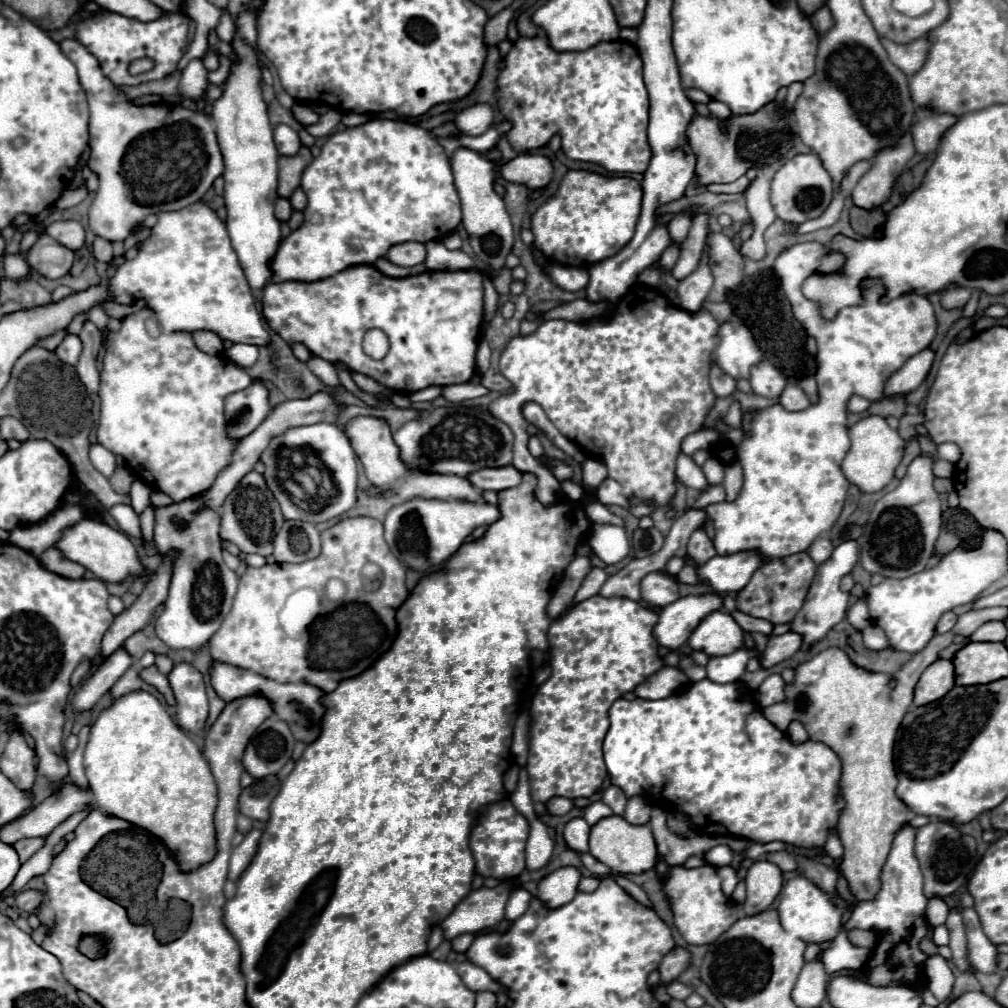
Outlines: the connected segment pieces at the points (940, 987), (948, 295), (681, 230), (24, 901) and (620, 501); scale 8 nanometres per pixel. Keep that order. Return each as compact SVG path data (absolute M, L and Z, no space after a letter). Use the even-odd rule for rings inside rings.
M932 956L924 964L924 974L926 974L926 984L932 992L940 994L938 998L944 1002L950 998L952 984L954 984L954 974L948 968L948 962L942 956Z
M952 288L946 290L942 296L942 306L944 308L956 308L956 306L964 306L970 300L970 290L968 288Z
M674 214L674 218L672 218L670 224L668 224L670 238L672 238L676 244L684 242L684 236L686 236L686 232L689 232L691 225L692 221L688 215Z
M22 890L18 892L18 908L22 912L32 912L38 908L42 902L42 892L40 890Z
M606 478L606 480L598 486L598 490L594 492L594 496L596 496L598 502L604 504L604 506L610 506L610 504L624 506L624 508L630 506L630 504L628 504L628 498L626 498L624 492L622 492L622 486L620 486L616 480L610 480L610 478Z

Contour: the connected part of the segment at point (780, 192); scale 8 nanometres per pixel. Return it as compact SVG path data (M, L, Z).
M798 154L792 160L788 160L774 176L772 180L772 206L778 218L790 224L802 224L806 220L814 220L822 216L822 212L828 208L828 204L834 198L834 182L830 174L824 170L820 158L816 154Z

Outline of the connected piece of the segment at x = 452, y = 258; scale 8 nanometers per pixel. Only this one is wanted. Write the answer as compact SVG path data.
M426 242L426 268L428 270L470 270L478 268L474 260L462 250L448 250L442 242Z

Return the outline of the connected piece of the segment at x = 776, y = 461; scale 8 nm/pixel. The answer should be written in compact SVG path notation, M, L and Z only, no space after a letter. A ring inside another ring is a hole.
M820 242L794 244L782 250L774 262L794 318L816 340L820 398L814 406L798 412L786 412L780 404L758 412L750 436L716 418L714 430L740 448L738 462L744 470L744 486L734 502L706 506L706 514L716 528L714 546L720 556L754 548L766 558L782 558L804 552L820 534L832 528L850 486L840 470L850 448L846 400L854 394L879 400L890 372L896 372L910 356L928 348L936 334L934 310L926 296L906 292L906 296L890 296L890 300L880 302L886 288L878 280L862 284L862 304L842 308L834 320L822 320L818 304L802 296L802 284L810 272L838 272L838 268L842 268L842 256Z

